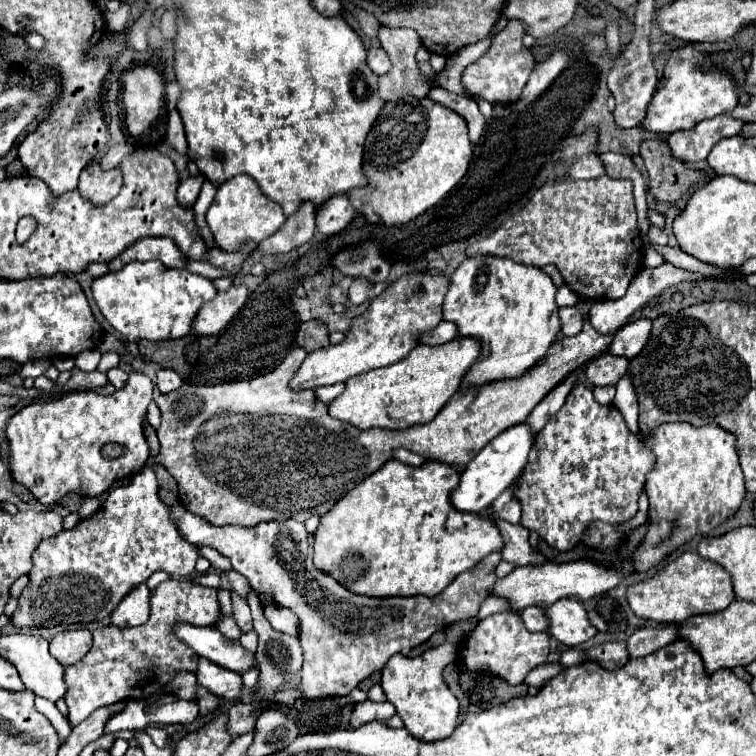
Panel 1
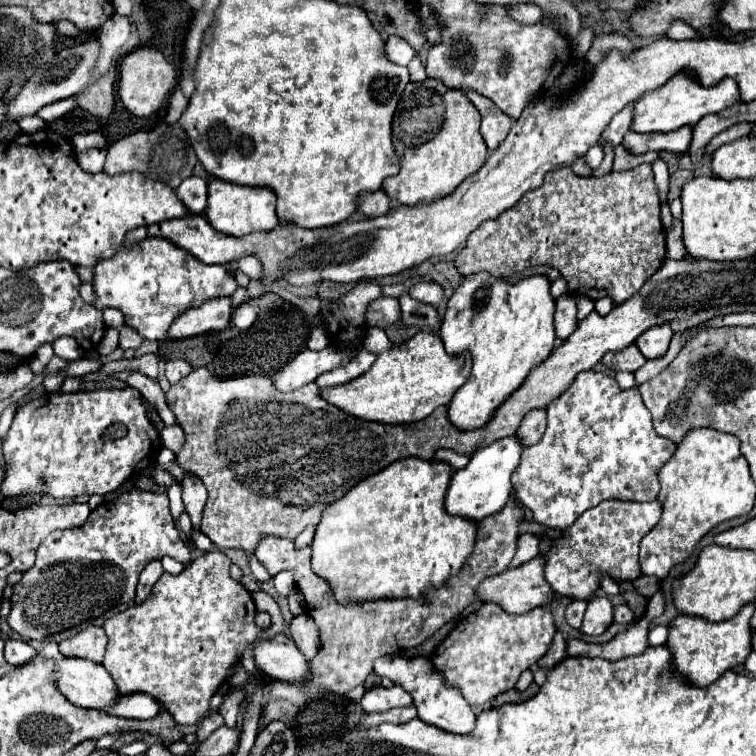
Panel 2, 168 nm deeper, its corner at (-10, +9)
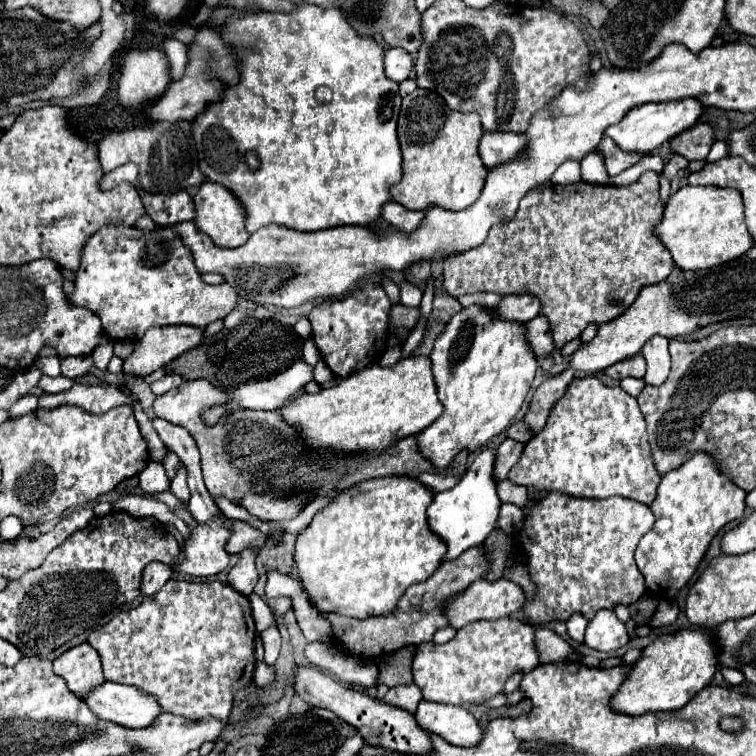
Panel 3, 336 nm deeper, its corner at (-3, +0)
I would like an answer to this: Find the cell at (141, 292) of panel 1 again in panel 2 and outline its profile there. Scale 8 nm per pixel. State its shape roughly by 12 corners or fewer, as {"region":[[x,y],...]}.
{"region":[[160,239],[94,267],[96,307],[144,339],[232,295],[224,265]]}

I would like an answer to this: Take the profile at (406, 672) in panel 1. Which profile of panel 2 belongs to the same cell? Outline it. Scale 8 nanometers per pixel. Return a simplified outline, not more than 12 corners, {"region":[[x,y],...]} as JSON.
{"region":[[420,655],[380,657],[374,671],[412,695],[418,717],[466,735],[476,715]]}

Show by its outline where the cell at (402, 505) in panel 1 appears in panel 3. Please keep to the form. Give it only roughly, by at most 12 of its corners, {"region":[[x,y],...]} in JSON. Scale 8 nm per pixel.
{"region":[[415,478],[345,490],[297,536],[315,608],[395,610],[447,546]]}

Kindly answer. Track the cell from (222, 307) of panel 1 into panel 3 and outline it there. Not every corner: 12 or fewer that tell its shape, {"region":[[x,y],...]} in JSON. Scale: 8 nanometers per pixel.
{"region":[[191,326],[147,330],[123,372],[147,376],[199,346]]}

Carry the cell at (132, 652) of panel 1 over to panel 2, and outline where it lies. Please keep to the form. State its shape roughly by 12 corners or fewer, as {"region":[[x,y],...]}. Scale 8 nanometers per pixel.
{"region":[[230,559],[164,573],[104,621],[118,693],[180,725],[262,633]]}

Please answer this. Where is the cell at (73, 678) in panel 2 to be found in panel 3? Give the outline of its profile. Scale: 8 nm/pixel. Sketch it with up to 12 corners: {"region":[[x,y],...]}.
{"region":[[105,682],[85,702],[99,718],[147,728],[159,700],[131,684]]}

